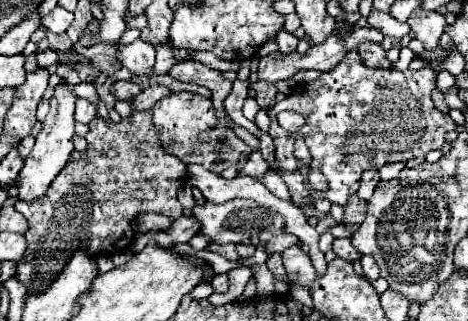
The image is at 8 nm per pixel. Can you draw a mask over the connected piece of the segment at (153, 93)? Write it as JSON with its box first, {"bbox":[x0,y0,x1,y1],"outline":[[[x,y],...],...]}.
{"bbox":[131,84,171,110],"outline":[[[159,84],[157,86],[149,86],[139,96],[133,98],[131,106],[137,108],[137,110],[149,110],[149,108],[153,108],[153,104],[157,104],[159,100],[163,100],[169,94],[171,94],[171,88],[169,86],[159,86]]]}

